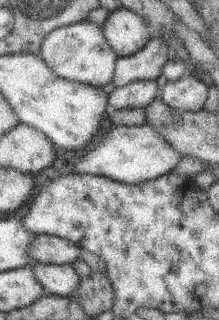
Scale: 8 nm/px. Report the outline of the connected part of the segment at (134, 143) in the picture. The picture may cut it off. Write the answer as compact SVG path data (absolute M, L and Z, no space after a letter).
M120 125L110 127L106 137L102 138L92 150L86 151L82 159L76 163L74 171L103 175L126 185L134 185L172 172L180 159L181 155L174 151L174 148L168 145L150 125Z

